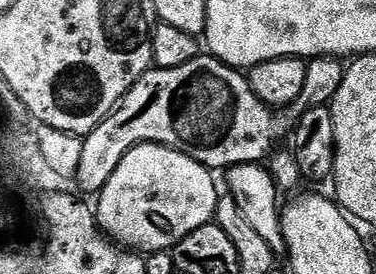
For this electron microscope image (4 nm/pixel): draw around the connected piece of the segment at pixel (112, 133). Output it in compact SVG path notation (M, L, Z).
M200 53L196 59L189 61L189 65L181 65L177 69L152 69L146 71L142 77L135 82L130 89L125 93L125 97L121 102L116 105L113 110L108 113L107 116L101 121L101 125L97 125L97 129L93 129L86 137L83 139L83 148L81 149L81 161L80 165L77 166L77 171L75 178L73 180L74 186L80 187L78 190L82 192L84 196L95 197L98 196L99 192L103 190L104 185L109 181L109 177L113 177L113 173L117 169L117 165L125 157L125 153L129 153L137 145L142 143L159 143L162 147L172 147L174 151L180 151L185 153L189 157L193 157L193 161L197 161L202 165L202 167L208 169L216 169L215 167L220 167L220 169L226 169L228 167L236 167L242 163L257 163L262 164L264 162L263 158L270 153L275 147L275 142L278 139L286 140L288 136L292 134L293 128L303 114L306 113L311 107L327 107L330 104L331 98L337 93L337 89L341 89L341 81L343 80L343 73L345 70L344 64L338 58L335 57L324 57L322 59L312 59L307 63L307 80L305 85L301 89L301 93L295 98L295 102L290 104L289 109L276 109L274 107L269 107L267 104L263 103L256 97L251 88L250 78L242 70L236 69L234 67L226 67L220 59L216 59L214 55L210 53Z

